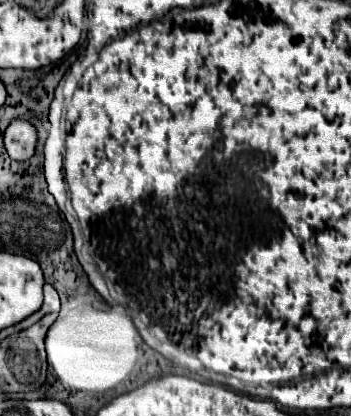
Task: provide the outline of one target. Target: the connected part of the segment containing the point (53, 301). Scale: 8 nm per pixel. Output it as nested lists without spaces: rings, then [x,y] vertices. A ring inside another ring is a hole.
[[[45,284],[43,286],[43,292],[45,292],[45,302],[43,302],[43,306],[33,314],[33,316],[29,316],[27,318],[27,326],[33,322],[37,322],[39,318],[43,318],[45,314],[49,314],[49,312],[59,312],[59,296],[57,296],[57,292],[55,292],[55,288],[51,286],[51,284]]]

